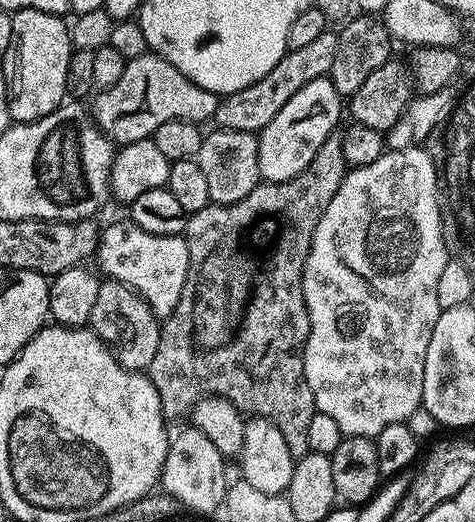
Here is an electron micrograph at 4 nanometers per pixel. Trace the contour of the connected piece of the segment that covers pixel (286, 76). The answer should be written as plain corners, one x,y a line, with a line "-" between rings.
327,32
316,36
316,40
305,48
287,49
280,64
276,64
276,68
268,72
268,76
259,77
258,82
248,88
227,93
219,101
218,111
214,113
213,121
223,130
249,134
262,131
270,123
272,116
276,116
276,112
280,112
280,108
284,108
284,104
288,104
288,100
292,100
292,96
300,92
300,88
304,88
304,84
317,78
325,78
330,74
333,61
336,60
339,43
339,35
337,37
333,32

